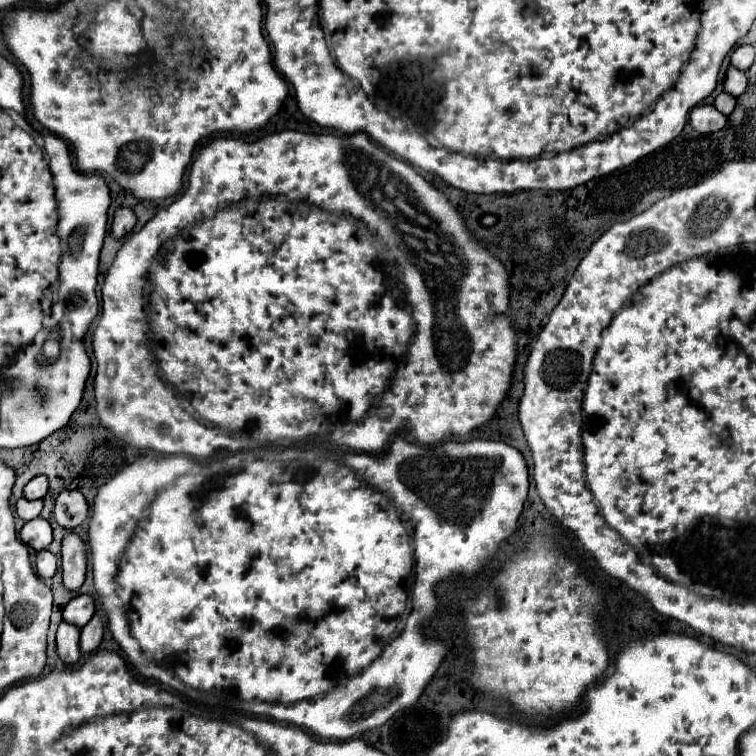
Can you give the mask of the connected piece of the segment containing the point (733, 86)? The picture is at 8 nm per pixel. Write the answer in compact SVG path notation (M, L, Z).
M728 67L726 71L726 81L724 81L724 91L730 93L732 97L740 97L748 87L748 79L744 71L738 71L736 67Z

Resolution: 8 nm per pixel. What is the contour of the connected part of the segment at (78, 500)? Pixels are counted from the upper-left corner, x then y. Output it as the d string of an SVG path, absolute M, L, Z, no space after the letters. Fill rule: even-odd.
M64 489L58 493L54 505L54 519L60 527L74 529L86 519L86 515L88 515L88 505L80 491Z

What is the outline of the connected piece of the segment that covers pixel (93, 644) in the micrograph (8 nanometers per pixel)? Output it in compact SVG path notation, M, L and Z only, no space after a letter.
M94 615L90 619L90 623L80 631L80 651L84 655L90 655L98 649L98 645L102 643L102 633L104 633L104 625L100 615Z

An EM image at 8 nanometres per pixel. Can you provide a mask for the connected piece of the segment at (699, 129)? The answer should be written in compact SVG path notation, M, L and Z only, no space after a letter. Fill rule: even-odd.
M698 105L690 113L690 125L700 135L710 135L726 125L726 117L714 105Z

